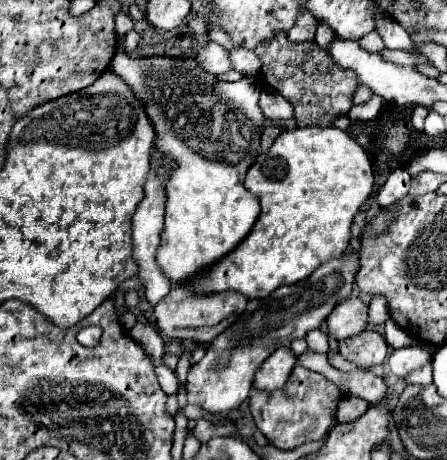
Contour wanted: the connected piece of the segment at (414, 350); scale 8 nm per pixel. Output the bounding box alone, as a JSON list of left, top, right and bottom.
[387,346,431,378]

